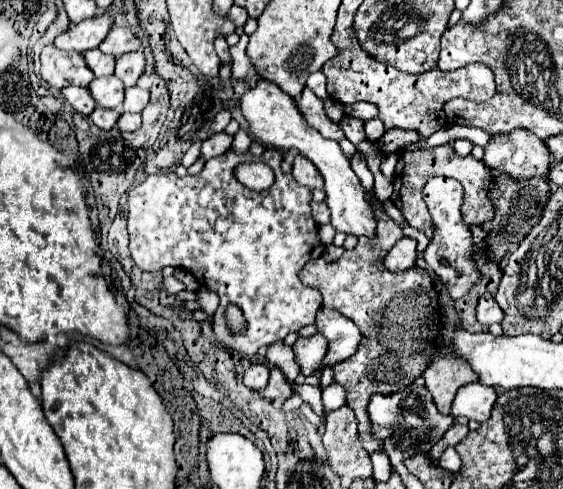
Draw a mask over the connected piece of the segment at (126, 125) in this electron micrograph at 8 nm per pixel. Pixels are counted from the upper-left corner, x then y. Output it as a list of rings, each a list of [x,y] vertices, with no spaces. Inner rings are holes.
[[[122,113],[116,127],[120,131],[134,131],[140,127],[140,115],[134,115],[134,113]]]

